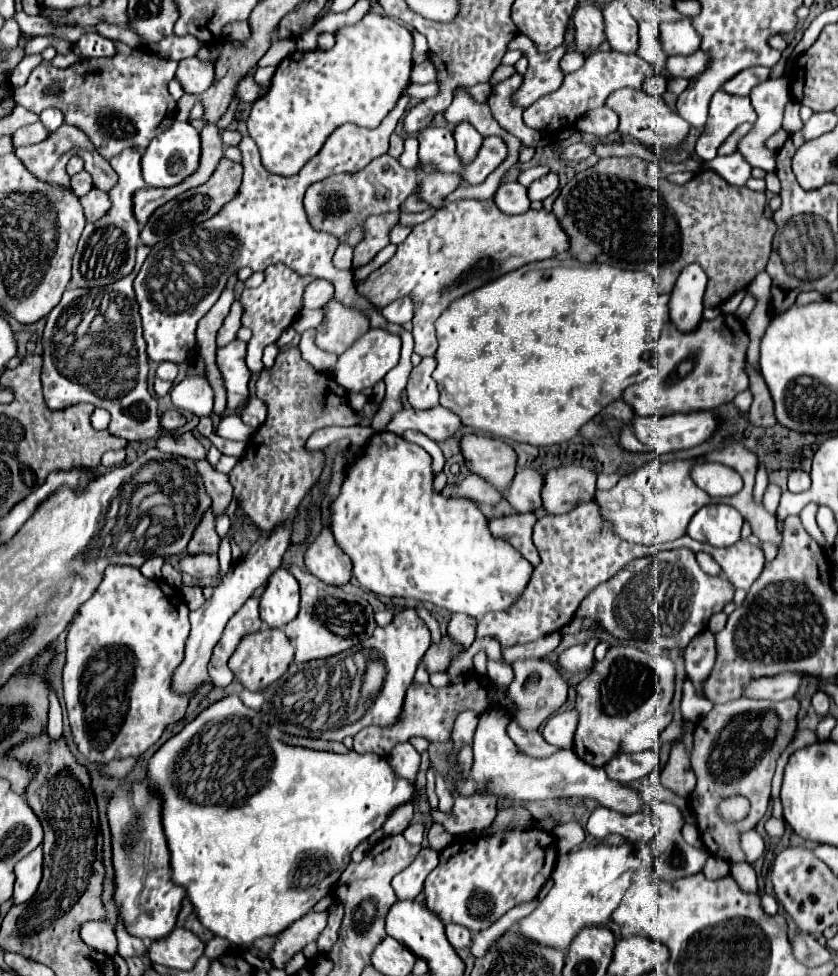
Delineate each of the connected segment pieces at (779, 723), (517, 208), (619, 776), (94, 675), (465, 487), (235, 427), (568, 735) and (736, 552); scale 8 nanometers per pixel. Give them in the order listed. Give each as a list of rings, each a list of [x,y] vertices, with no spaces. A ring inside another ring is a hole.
[[[740,698],[736,702],[714,706],[696,724],[692,770],[696,772],[698,784],[690,796],[690,804],[700,820],[698,830],[702,842],[714,856],[720,856],[726,862],[744,860],[744,854],[740,850],[740,836],[752,830],[768,810],[774,766],[782,750],[794,738],[798,710],[798,702],[764,702]],[[734,794],[742,794],[750,800],[750,816],[736,824],[724,824],[716,814],[716,806],[720,804],[720,800]],[[714,842],[718,844],[718,848],[714,848]]]
[[[518,182],[500,184],[496,194],[494,194],[494,202],[504,214],[522,214],[530,208],[528,192]]]
[[[654,748],[638,752],[638,754],[624,754],[622,752],[616,758],[612,758],[612,762],[608,762],[604,766],[604,770],[610,780],[616,780],[620,784],[628,784],[632,780],[638,780],[644,774],[652,772],[656,762],[658,762],[658,754]]]
[[[108,566],[108,570],[104,572],[104,580],[100,582],[98,590],[94,592],[94,596],[84,602],[78,610],[78,614],[74,616],[70,630],[68,630],[68,638],[66,638],[66,666],[64,666],[64,700],[68,706],[68,720],[70,720],[70,730],[72,730],[72,740],[78,748],[78,752],[92,764],[106,764],[114,758],[128,758],[128,756],[140,756],[144,754],[164,732],[164,728],[172,722],[182,720],[186,706],[188,706],[188,698],[180,698],[178,694],[174,694],[170,690],[170,676],[172,672],[178,668],[180,660],[184,658],[184,640],[188,638],[188,630],[190,630],[190,622],[188,622],[188,608],[184,604],[182,594],[174,588],[168,586],[164,580],[148,580],[142,576],[142,572],[134,566]]]
[[[468,474],[468,478],[462,482],[448,484],[442,494],[444,496],[456,496],[456,498],[470,498],[472,502],[490,504],[490,506],[494,506],[502,500],[502,494],[492,484],[488,484],[486,480],[482,480],[476,474]]]
[[[228,414],[228,416],[222,418],[222,422],[220,422],[220,426],[218,426],[216,432],[218,432],[218,436],[222,436],[222,438],[246,442],[248,436],[254,432],[254,428],[246,426],[238,414]]]
[[[576,710],[556,712],[544,724],[542,736],[546,738],[546,742],[550,742],[550,744],[554,744],[558,748],[572,748],[576,726],[578,726]]]
[[[682,536],[674,542],[662,544],[658,550],[672,550],[672,548],[680,548],[686,546],[692,552],[708,552],[714,556],[714,560],[720,564],[722,572],[726,574],[726,578],[734,584],[734,588],[744,588],[750,590],[750,586],[754,584],[754,580],[762,574],[764,568],[764,552],[758,546],[752,546],[744,540],[728,546],[728,548],[714,548],[706,542],[696,542],[690,536]]]

